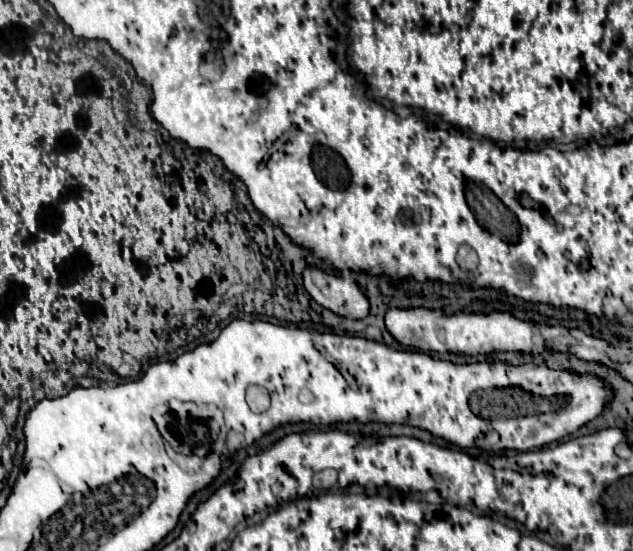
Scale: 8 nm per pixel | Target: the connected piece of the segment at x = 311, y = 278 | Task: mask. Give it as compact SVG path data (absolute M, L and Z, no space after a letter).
M308 267L304 271L304 287L318 305L340 317L364 319L368 315L368 299L352 277L330 275L322 269Z

